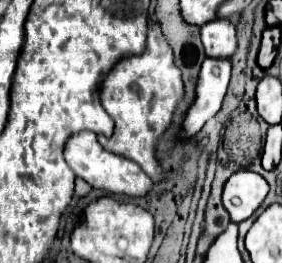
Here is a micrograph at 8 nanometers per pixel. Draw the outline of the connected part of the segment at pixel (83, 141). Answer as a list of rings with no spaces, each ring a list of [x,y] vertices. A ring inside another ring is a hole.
[[[77,133],[77,137],[69,139],[65,145],[65,161],[77,177],[85,179],[89,185],[101,189],[107,195],[113,193],[113,195],[127,195],[133,199],[141,199],[153,187],[153,181],[143,173],[143,169],[137,163],[125,161],[125,157],[117,157],[115,153],[105,151],[93,133]]]

